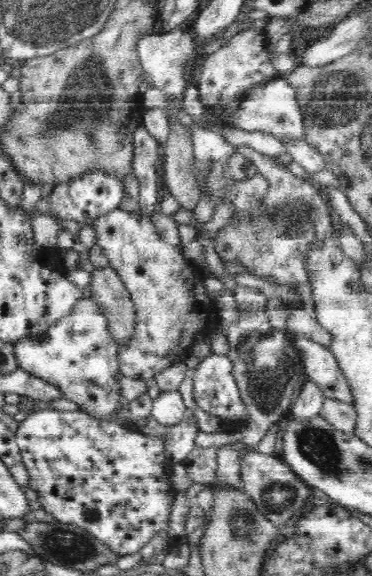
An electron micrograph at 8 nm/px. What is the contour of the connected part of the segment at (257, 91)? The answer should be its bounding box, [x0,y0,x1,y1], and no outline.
[233,76,305,145]

